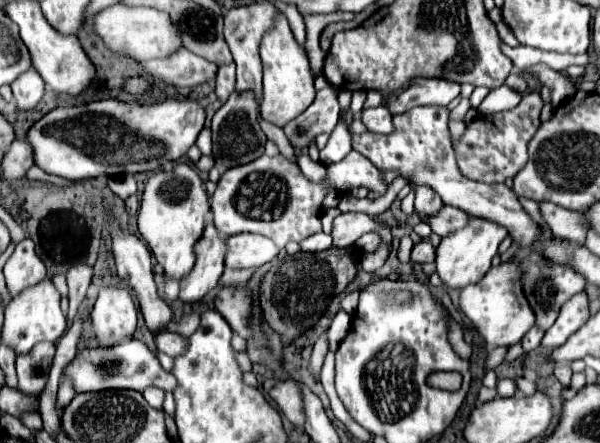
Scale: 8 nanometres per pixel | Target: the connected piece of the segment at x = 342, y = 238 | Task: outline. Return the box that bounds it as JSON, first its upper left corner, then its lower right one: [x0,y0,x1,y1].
[333,213,392,247]

